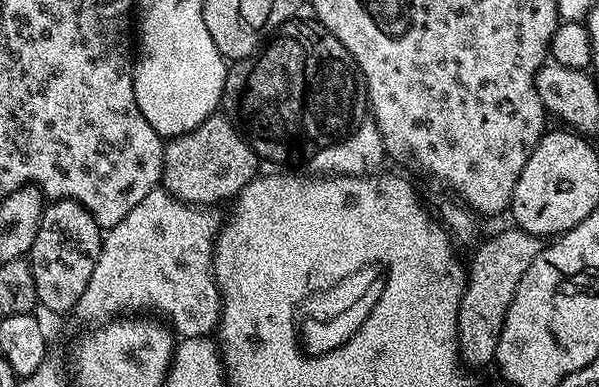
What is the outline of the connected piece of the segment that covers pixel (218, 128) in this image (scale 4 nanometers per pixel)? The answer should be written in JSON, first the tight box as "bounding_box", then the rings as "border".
{"bounding_box":[161,112,259,208],"border":[[[215,112],[207,120],[203,120],[199,128],[165,142],[161,182],[164,189],[174,194],[180,202],[209,208],[217,204],[213,202],[228,203],[236,199],[241,189],[253,178],[258,177],[257,165],[259,159],[249,145],[249,139],[224,113]]]}

